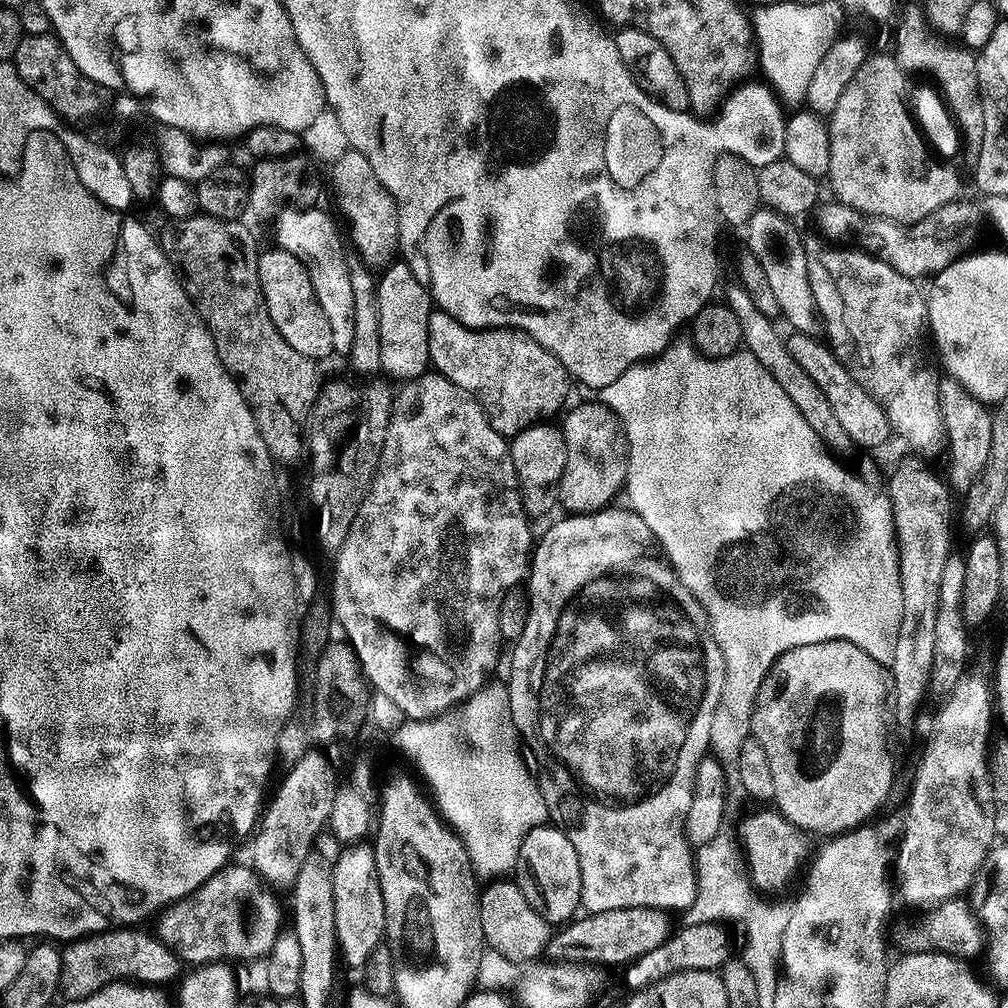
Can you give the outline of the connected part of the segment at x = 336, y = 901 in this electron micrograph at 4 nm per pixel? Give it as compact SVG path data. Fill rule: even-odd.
M361 842L345 847L344 853L330 864L338 956L356 970L363 969L370 954L375 948L381 947L384 940L384 903L376 877L376 853L366 845Z

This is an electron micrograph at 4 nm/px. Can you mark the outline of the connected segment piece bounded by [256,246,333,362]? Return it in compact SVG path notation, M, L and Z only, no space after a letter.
M275 246L269 248L269 252L261 251L256 257L256 277L260 283L260 299L264 301L266 314L270 322L274 322L278 334L282 334L282 338L286 338L286 343L294 350L298 350L298 354L317 362L323 362L327 356L333 355L332 339L326 326L326 314L322 314L312 284L307 274L304 273L303 266L294 258L294 254L290 254L285 248Z

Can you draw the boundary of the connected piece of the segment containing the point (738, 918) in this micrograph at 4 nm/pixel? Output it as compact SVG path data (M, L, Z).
M722 830L708 844L701 844L695 849L696 893L692 905L686 909L688 924L719 924L724 920L733 920L744 927L744 969L752 976L752 984L756 987L756 1003L760 1006L771 1006L776 993L776 983L780 980L782 965L780 962L780 943L784 920L772 912L764 912L762 905L747 890L741 867L736 866L738 860L738 844Z

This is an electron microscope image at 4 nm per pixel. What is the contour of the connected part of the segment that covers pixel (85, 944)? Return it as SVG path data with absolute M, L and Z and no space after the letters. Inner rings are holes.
M139 927L112 928L109 932L96 932L93 936L81 936L79 940L71 941L61 951L60 961L62 970L60 971L59 991L64 992L68 1000L84 999L94 994L100 988L116 981L135 982L138 985L166 986L176 975L181 975L182 962L172 951L160 940L157 940L151 931L140 932Z

